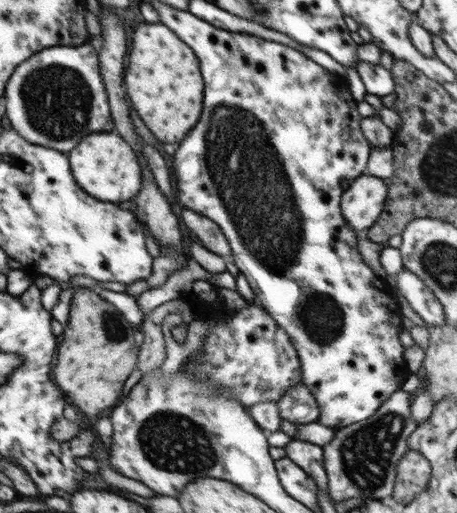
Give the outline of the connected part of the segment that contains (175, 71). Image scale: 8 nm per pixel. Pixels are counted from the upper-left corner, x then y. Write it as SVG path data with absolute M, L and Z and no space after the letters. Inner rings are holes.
M143 22L133 33L127 65L127 95L143 123L163 143L179 143L199 121L203 109L203 79L191 47L161 22Z

